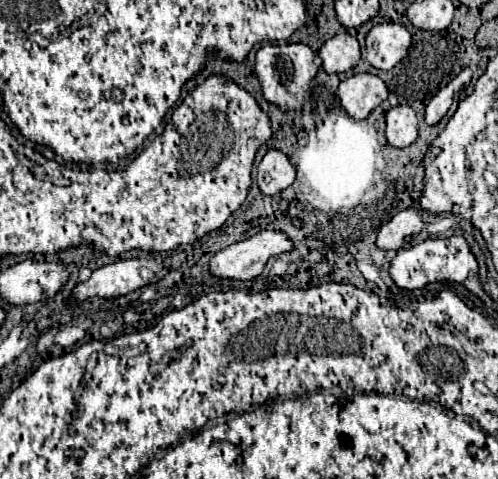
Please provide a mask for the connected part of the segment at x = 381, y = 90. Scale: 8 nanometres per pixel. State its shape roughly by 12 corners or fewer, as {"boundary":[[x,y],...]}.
{"boundary":[[360,73],[340,83],[338,95],[350,117],[366,119],[388,87]]}

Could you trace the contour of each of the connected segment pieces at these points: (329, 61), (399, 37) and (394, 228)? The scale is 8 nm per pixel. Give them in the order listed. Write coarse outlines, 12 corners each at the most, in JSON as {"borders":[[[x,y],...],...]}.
{"borders":[[[340,33],[318,55],[326,73],[346,73],[360,63],[354,35]],[[398,23],[374,25],[366,59],[376,69],[398,65],[412,35]],[[414,207],[382,225],[380,249],[406,247],[422,229]]]}

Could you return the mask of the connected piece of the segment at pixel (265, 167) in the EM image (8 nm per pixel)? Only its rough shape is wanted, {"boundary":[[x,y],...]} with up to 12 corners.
{"boundary":[[278,149],[258,165],[256,183],[264,195],[280,195],[294,183],[296,169]]}

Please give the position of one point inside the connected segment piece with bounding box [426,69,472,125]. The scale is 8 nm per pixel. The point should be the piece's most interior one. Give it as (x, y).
(442, 101)

